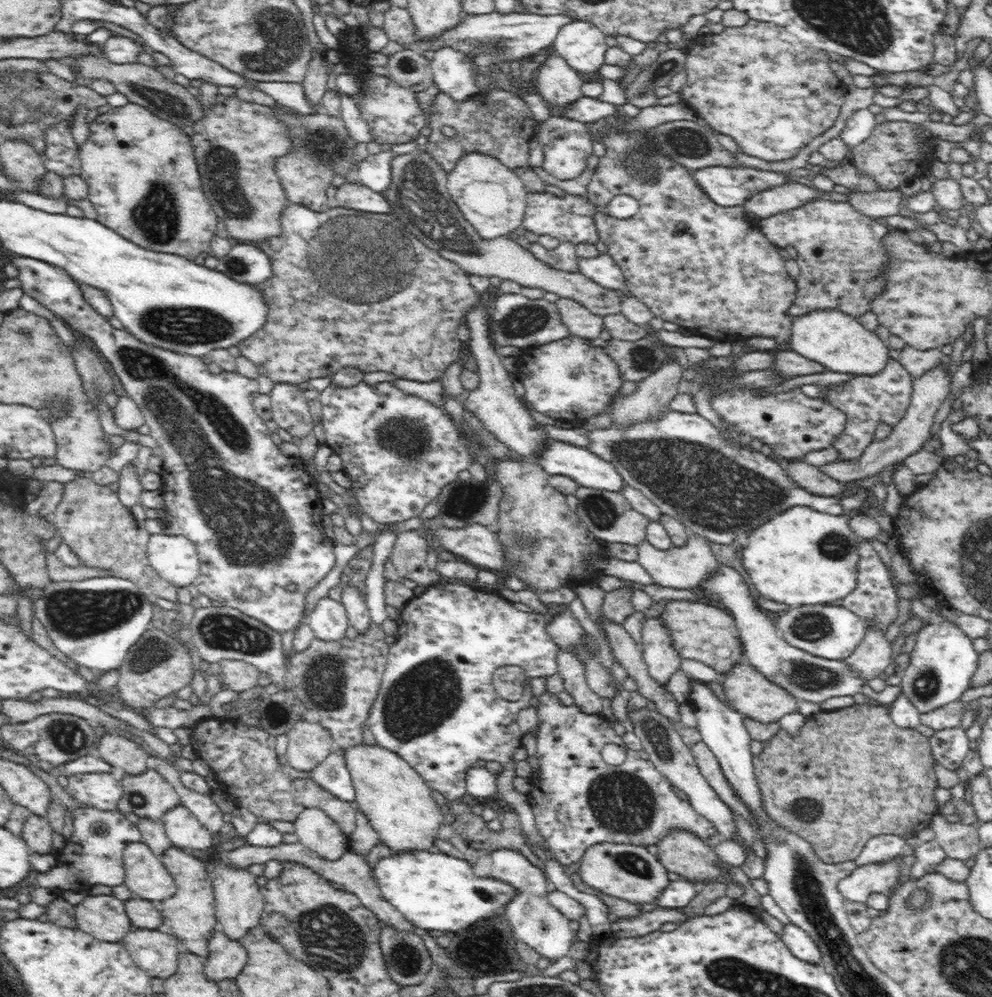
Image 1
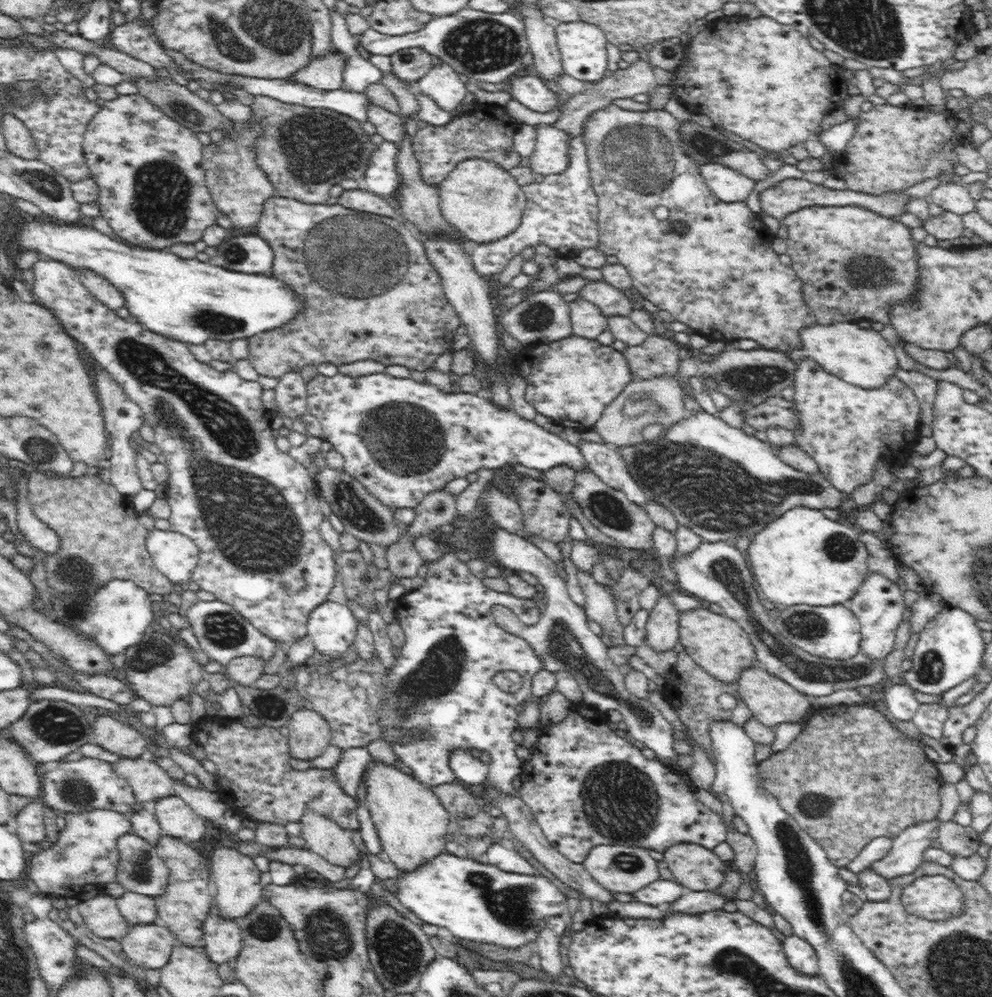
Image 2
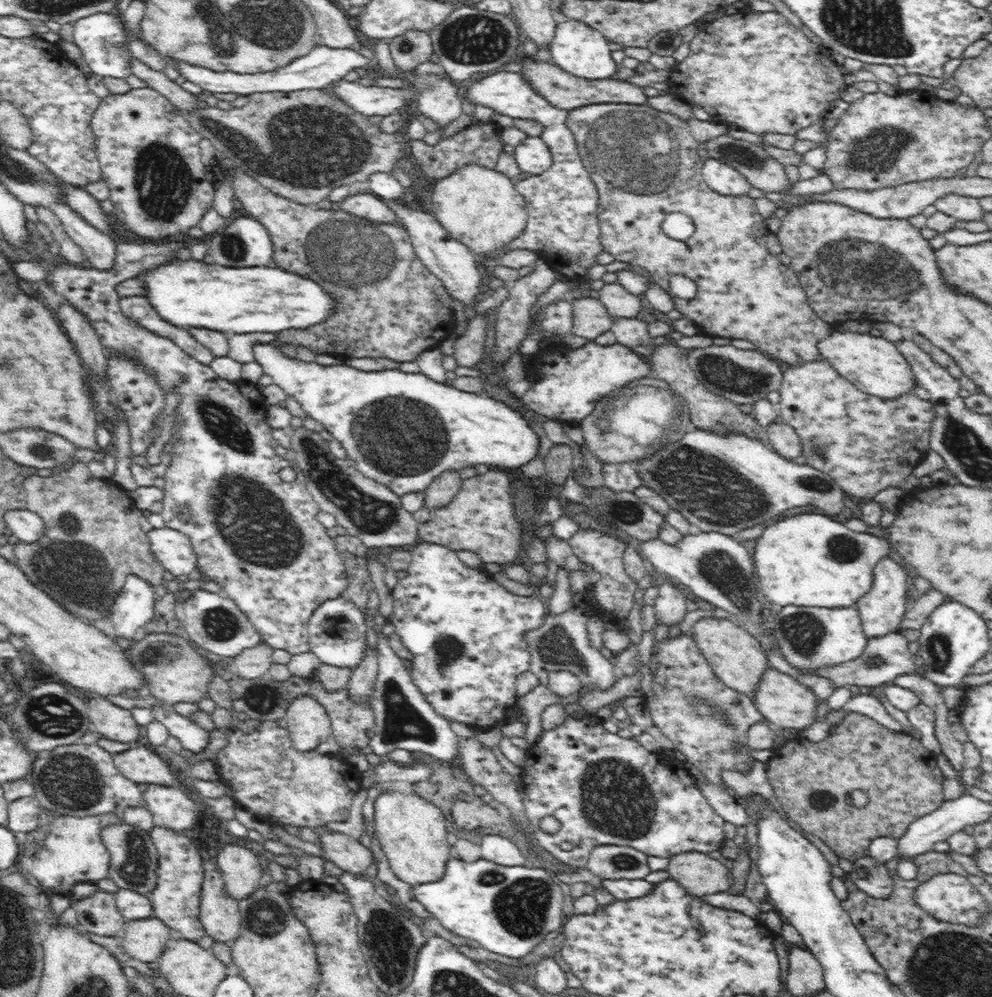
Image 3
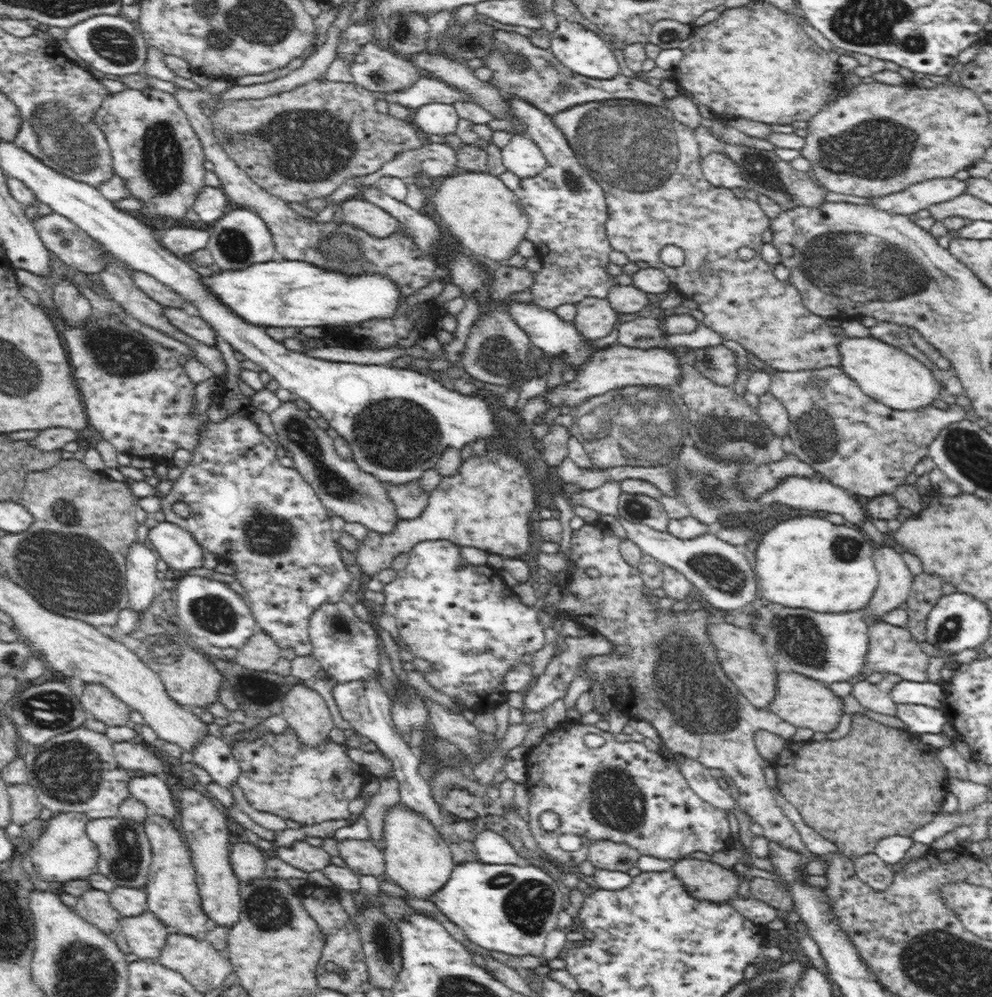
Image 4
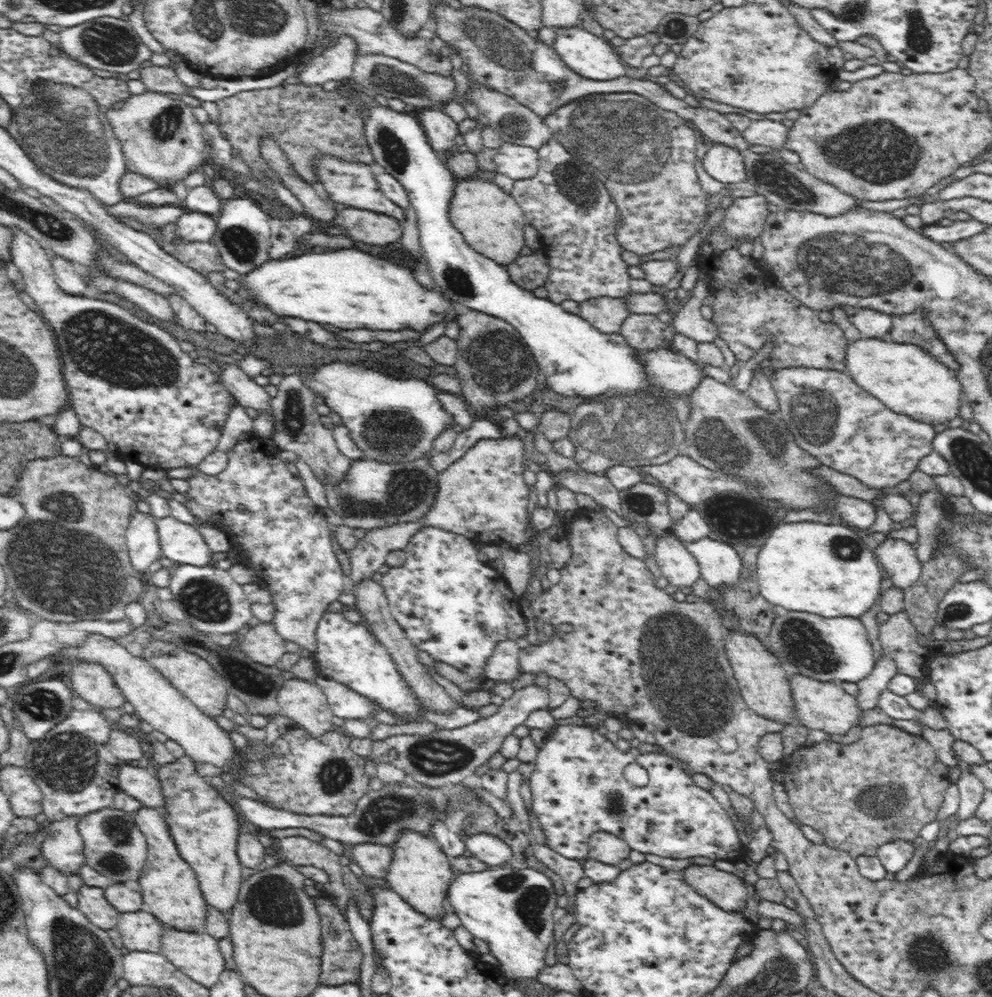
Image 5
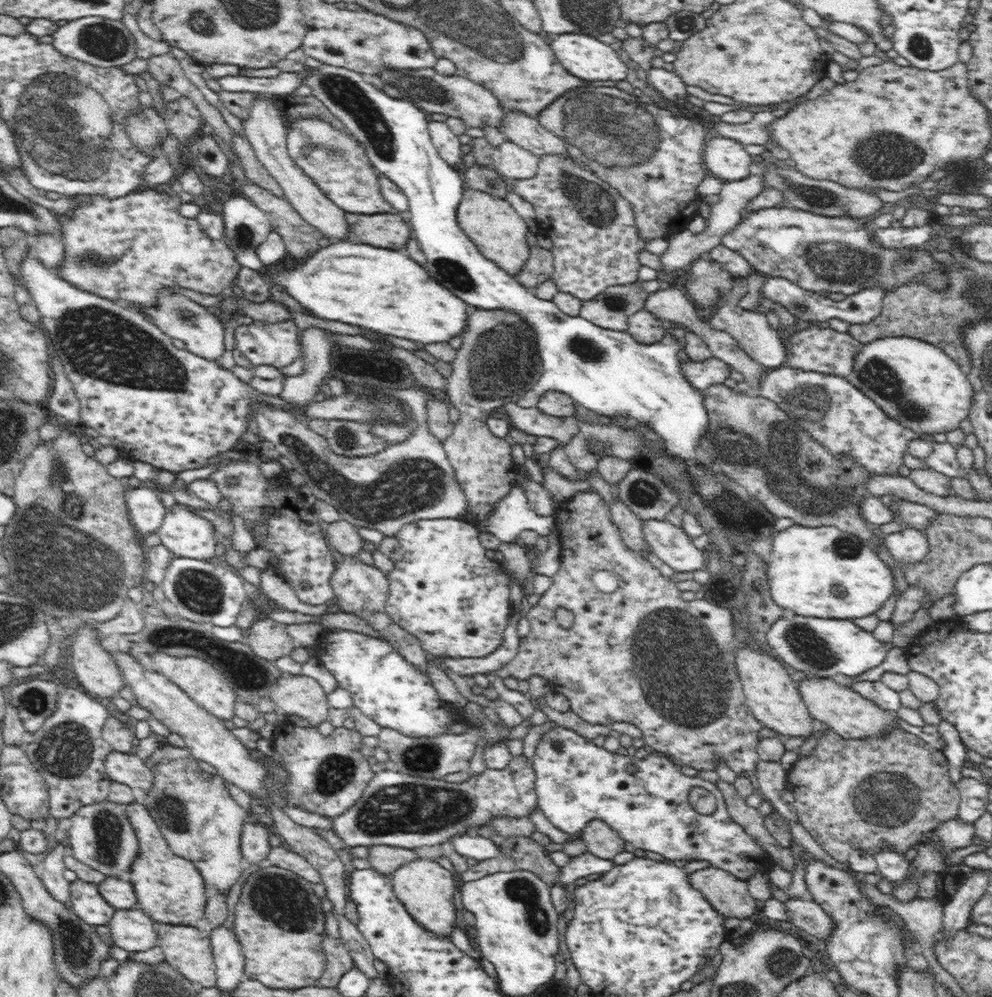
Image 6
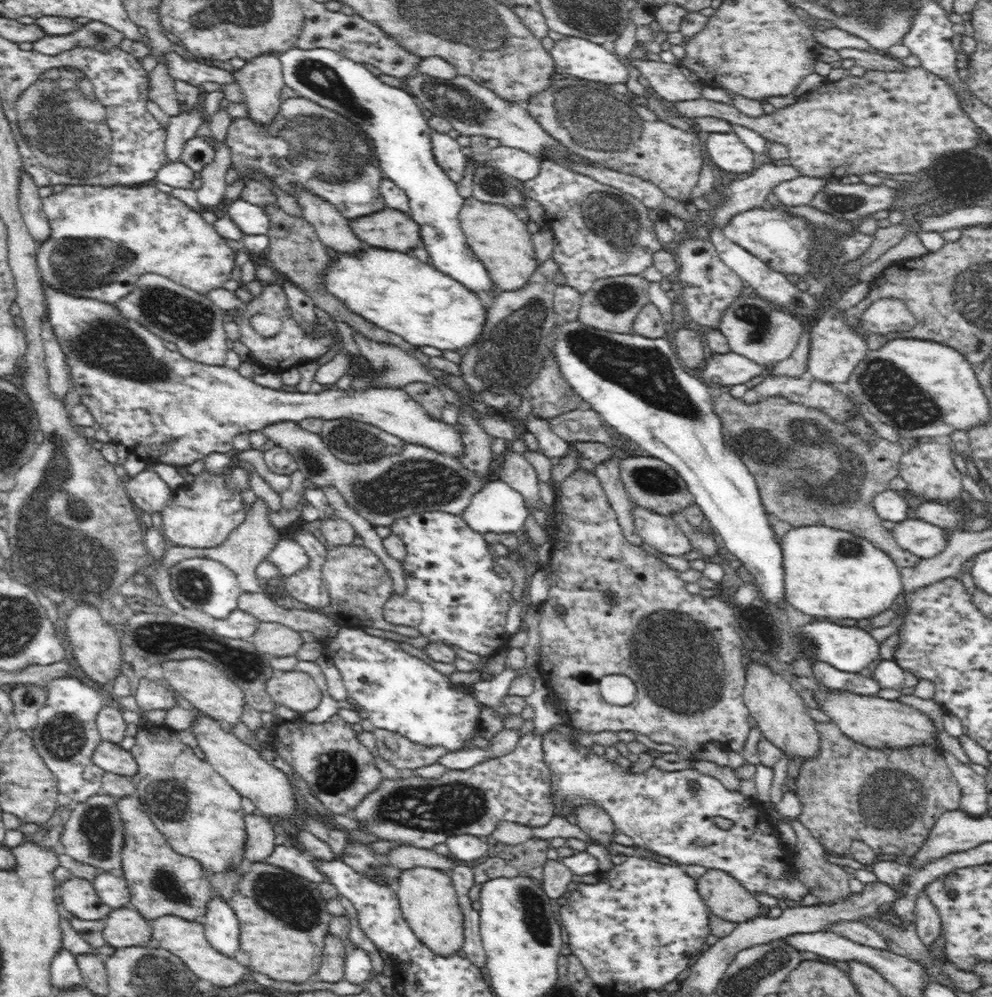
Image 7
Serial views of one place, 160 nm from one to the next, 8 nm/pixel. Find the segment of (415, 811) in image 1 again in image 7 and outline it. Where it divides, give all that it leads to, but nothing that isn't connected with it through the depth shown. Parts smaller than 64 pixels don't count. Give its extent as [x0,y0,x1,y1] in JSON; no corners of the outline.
[395,867,465,955]

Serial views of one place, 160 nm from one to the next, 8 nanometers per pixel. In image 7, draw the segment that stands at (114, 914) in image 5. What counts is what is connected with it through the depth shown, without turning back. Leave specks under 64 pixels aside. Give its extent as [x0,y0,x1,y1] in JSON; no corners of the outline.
[56,876,113,920]

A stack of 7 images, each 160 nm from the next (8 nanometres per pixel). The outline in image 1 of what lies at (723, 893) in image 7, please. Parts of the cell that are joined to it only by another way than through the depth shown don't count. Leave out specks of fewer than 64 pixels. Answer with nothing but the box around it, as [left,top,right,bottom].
[657,831,724,883]

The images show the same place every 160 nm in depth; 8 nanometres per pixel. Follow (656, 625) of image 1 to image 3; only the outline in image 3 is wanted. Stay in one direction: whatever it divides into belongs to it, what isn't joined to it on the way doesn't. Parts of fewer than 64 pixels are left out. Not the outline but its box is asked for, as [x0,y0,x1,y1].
[654,581,688,624]

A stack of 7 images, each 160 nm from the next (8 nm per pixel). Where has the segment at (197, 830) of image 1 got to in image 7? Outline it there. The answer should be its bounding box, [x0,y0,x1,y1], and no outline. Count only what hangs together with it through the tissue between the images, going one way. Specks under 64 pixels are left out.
[91,740,139,777]

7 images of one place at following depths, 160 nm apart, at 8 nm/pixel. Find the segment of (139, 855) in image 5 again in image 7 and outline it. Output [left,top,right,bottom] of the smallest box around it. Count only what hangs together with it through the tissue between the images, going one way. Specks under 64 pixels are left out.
[59,794,124,872]

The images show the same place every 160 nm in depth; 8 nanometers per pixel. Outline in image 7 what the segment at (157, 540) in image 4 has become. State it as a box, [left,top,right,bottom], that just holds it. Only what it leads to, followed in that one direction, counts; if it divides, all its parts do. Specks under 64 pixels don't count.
[161,466,248,549]

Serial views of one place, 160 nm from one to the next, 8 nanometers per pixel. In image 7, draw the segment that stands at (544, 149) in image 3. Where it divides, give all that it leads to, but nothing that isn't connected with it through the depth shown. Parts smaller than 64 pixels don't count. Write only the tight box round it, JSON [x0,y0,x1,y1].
[490,145,541,183]

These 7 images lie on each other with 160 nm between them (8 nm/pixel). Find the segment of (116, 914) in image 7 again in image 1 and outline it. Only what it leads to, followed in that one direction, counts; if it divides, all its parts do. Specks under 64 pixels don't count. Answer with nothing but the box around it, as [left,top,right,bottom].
[121,928,180,979]

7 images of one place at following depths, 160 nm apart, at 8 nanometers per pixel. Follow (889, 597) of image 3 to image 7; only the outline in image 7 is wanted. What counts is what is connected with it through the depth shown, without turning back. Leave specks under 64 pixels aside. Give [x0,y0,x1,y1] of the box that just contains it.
[891,518,949,559]

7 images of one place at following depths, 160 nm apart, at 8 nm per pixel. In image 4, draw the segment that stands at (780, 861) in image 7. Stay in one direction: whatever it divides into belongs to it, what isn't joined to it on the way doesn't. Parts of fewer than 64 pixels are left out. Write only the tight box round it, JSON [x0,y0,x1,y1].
[524,722,732,867]

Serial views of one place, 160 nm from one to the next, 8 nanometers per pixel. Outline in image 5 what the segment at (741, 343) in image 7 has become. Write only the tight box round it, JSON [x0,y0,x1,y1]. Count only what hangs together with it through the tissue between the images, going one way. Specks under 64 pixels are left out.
[671,270,719,343]

